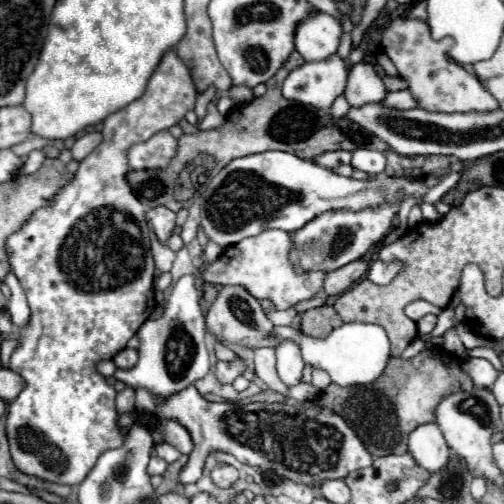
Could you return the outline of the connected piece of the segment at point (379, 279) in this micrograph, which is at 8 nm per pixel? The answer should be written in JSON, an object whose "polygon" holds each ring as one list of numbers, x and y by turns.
{"polygon":[[376,260,370,268,368,268,368,274,366,278,378,286,386,286,390,284,400,272,404,270,404,264,400,260,390,260,390,262,382,262,382,260]]}

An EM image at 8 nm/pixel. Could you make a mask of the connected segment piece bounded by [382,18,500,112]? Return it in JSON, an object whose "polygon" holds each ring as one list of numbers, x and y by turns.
{"polygon":[[394,18,390,26,382,34,382,48,398,68,398,74,408,82,412,96,416,96,420,108,428,108,430,112,492,112,498,110,498,100,480,84,480,80,468,74,460,64,448,58,446,50,452,46,452,40,436,42,428,32,428,24,422,20,408,20,408,18]]}

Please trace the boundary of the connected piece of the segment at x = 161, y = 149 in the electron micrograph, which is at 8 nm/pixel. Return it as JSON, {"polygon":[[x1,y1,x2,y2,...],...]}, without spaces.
{"polygon":[[164,130,154,134,150,140,140,142,128,150,128,164,132,170,164,170,176,156,178,142]]}

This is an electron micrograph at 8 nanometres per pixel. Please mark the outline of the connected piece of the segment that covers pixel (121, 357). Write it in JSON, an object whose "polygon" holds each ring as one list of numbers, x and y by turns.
{"polygon":[[126,348,126,350,122,350,122,352,114,358,114,364,116,364,118,368,132,368,132,366,136,364,136,358,138,358,136,350]]}

